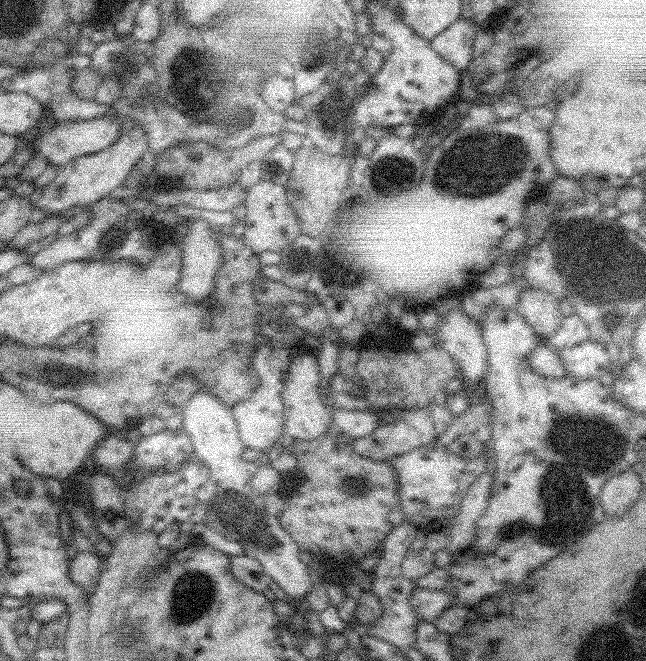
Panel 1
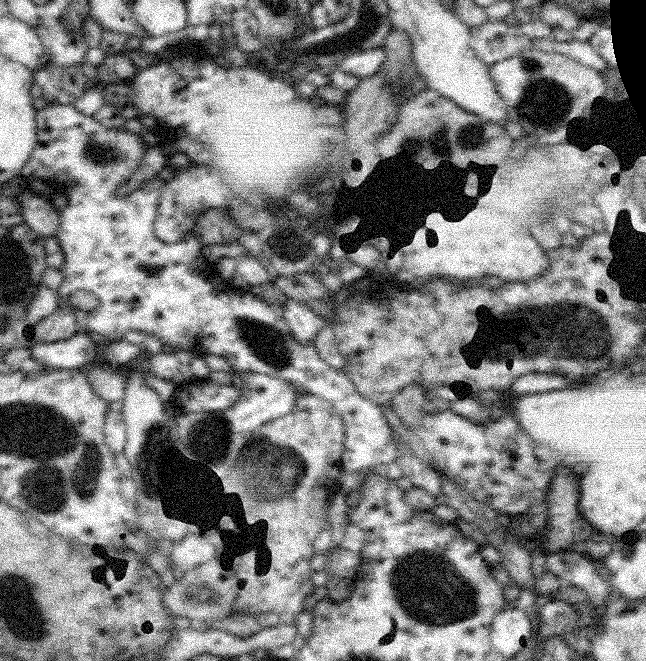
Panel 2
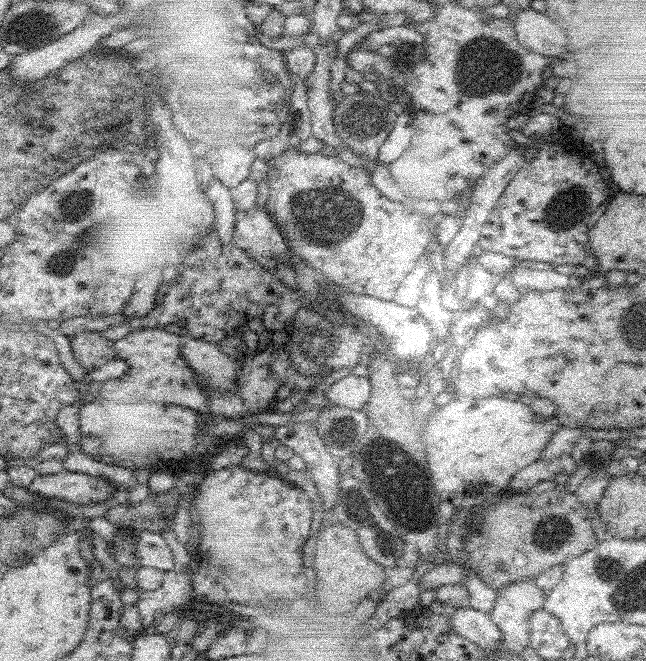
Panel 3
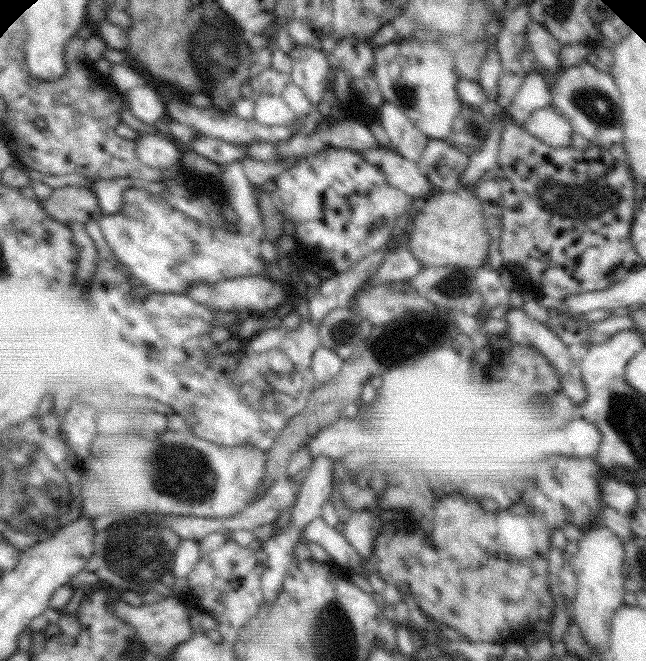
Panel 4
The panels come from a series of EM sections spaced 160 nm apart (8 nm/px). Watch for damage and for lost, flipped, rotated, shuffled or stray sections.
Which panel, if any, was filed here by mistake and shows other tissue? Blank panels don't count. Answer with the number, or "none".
none

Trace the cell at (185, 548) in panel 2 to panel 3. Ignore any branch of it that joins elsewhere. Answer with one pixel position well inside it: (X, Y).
(232, 163)

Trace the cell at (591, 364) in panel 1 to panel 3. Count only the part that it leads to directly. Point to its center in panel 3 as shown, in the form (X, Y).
(157, 372)

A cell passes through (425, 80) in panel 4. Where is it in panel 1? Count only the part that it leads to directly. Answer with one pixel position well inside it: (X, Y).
(454, 44)

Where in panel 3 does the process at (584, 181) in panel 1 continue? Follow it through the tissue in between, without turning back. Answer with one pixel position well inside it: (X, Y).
(40, 611)

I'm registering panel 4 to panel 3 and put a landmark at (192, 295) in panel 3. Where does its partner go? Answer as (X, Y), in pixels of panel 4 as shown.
(129, 317)

